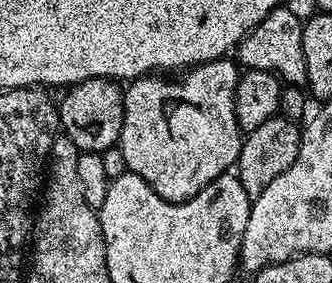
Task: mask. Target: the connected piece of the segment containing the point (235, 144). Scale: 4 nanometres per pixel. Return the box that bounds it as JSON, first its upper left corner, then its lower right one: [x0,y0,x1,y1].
[119,58,243,204]

